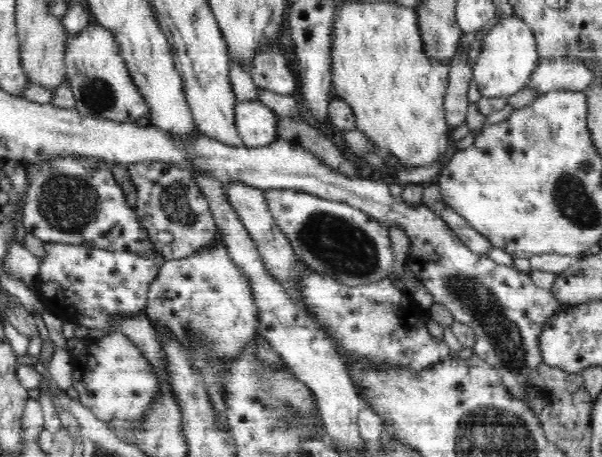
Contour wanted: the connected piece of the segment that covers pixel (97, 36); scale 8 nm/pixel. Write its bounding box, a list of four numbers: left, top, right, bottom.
[64,25,150,123]

